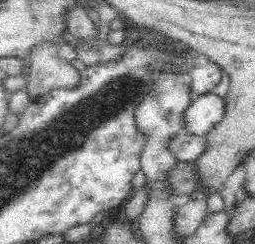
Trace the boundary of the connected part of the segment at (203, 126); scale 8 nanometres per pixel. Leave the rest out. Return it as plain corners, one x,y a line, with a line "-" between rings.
211,92
199,95
192,99
192,106
187,110
186,120
187,127
186,131
192,134
208,134
210,131
215,129
215,126
224,118
226,112
226,101
225,97
221,97
218,94

